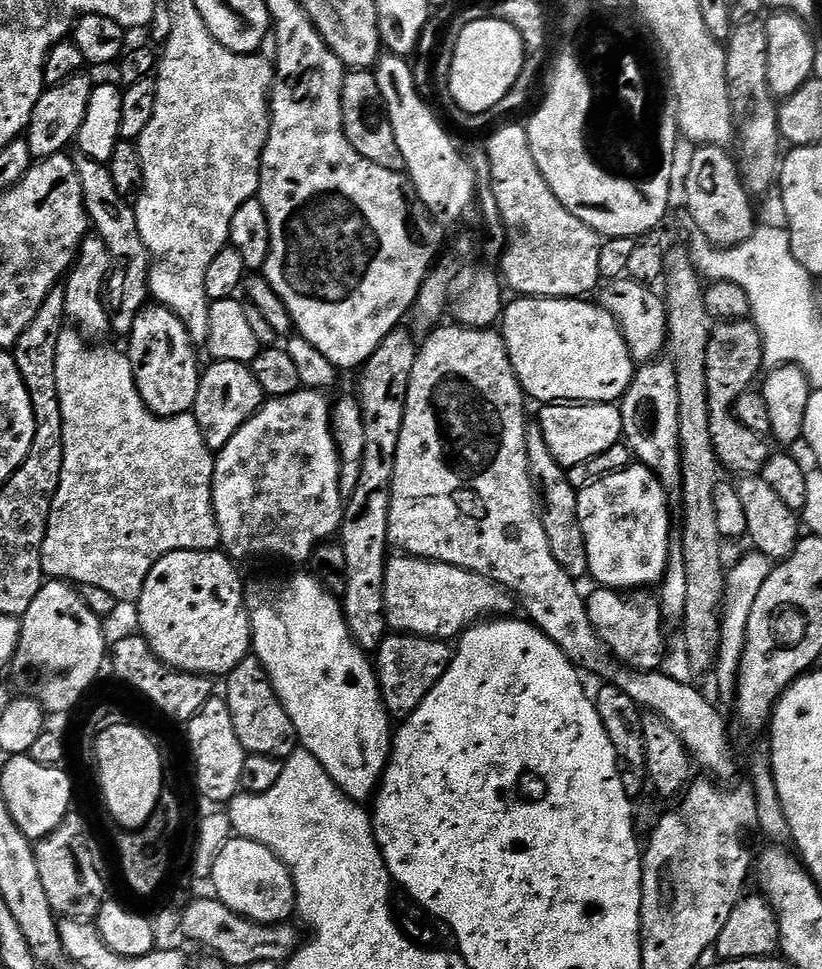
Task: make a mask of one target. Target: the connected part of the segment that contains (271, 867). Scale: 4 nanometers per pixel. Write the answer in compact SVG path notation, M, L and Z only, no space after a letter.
M231 838L221 846L212 866L210 884L216 887L215 899L230 906L230 910L234 910L239 916L245 916L247 920L257 920L260 924L279 924L287 921L288 915L290 917L293 915L296 907L296 891L292 885L292 875L288 873L288 868L264 844L253 840Z

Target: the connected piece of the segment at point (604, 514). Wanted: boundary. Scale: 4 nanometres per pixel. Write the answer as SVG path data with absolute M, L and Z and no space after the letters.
M636 462L630 468L623 468L621 472L612 472L592 481L579 489L576 497L578 522L586 538L591 579L596 579L597 585L617 590L648 590L659 585L664 579L664 571L668 568L668 547L674 539L672 516L668 513L670 496L660 484L660 479L643 464Z

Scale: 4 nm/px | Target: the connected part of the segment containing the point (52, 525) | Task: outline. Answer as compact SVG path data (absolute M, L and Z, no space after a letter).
M66 326L62 334L58 334L58 354L54 358L54 378L58 378L58 402L62 410L62 446L64 453L60 455L62 474L58 482L58 490L54 494L54 502L48 519L46 538L42 542L42 566L45 577L67 580L76 586L89 584L98 586L114 594L117 602L135 602L140 599L142 586L150 574L150 570L171 552L190 550L191 552L211 552L221 547L220 531L216 521L216 513L212 510L212 479L216 469L216 458L213 449L206 446L202 430L198 430L196 417L156 416L142 402L142 394L138 394L138 386L134 382L134 370L130 366L130 358L120 349L95 348L84 333L75 327Z

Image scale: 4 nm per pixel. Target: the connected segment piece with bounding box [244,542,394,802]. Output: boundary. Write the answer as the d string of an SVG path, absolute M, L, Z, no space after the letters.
M325 542L320 544L316 548L316 553L312 556L310 568L313 568L313 570L324 579L325 586L336 595L336 600L312 576L292 576L281 588L271 588L268 584L249 583L247 585L244 593L244 603L248 606L248 617L252 623L252 652L256 659L262 662L266 674L272 679L272 685L278 694L278 698L282 702L282 706L286 710L286 714L290 714L290 722L294 722L296 738L302 745L303 751L314 754L314 758L318 758L318 762L322 762L322 766L330 774L332 781L335 782L351 800L368 802L375 797L376 789L380 787L380 779L384 776L384 771L388 765L388 756L392 753L394 728L393 725L388 725L390 713L388 709L384 707L384 700L380 696L380 682L376 679L376 670L373 661L370 659L369 653L363 652L354 642L354 638L350 634L348 623L344 617L344 609L341 601L337 599L343 597L344 591L346 590L346 578L344 577L344 571L346 570L346 553L343 552L342 546L338 542Z

